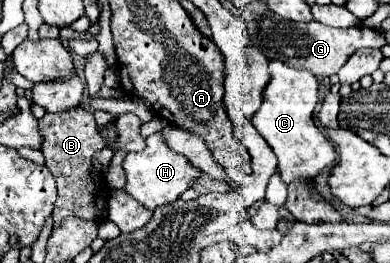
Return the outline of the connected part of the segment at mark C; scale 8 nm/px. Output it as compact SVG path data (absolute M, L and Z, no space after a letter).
M277 60L269 62L269 82L263 90L261 108L253 114L251 124L275 152L285 184L293 180L313 180L317 174L333 168L335 164L337 154L333 144L319 132L313 122L313 110L317 102L317 78L311 72L291 68Z

